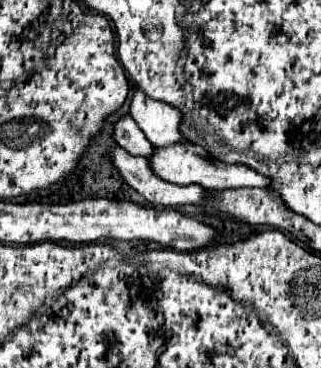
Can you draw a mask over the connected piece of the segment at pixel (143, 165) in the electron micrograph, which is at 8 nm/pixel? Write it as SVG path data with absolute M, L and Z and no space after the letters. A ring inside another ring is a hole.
M120 146L112 150L112 160L114 160L114 166L120 170L122 178L154 206L202 204L202 200L206 200L206 188L200 188L198 184L178 186L172 182L166 182L152 172L150 160L130 156Z

